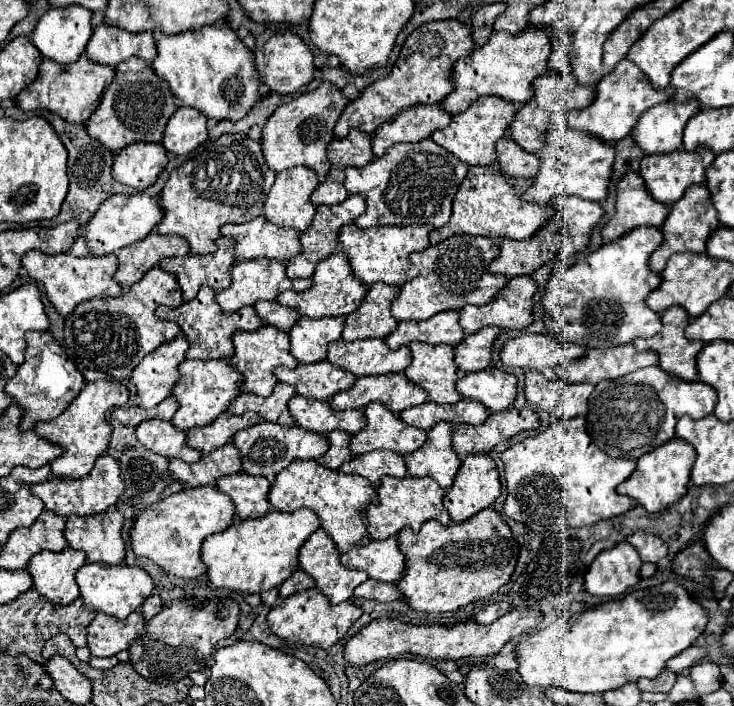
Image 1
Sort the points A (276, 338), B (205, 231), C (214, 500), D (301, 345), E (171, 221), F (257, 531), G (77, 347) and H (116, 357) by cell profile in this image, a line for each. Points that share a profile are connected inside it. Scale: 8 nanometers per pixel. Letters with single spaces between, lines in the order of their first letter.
A
B E
C
D
F
G H

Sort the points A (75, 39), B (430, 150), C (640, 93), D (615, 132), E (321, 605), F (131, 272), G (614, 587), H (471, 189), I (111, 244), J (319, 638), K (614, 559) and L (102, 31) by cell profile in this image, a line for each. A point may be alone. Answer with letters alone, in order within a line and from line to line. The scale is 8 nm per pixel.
A
B
C D
E J
F
G K
H
I
L

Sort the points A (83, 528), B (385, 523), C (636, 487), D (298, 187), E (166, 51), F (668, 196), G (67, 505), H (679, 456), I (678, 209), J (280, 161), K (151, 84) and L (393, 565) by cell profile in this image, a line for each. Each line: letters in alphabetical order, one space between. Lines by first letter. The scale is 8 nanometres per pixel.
A
B
C H
D
E
F
G
I
J
K
L

